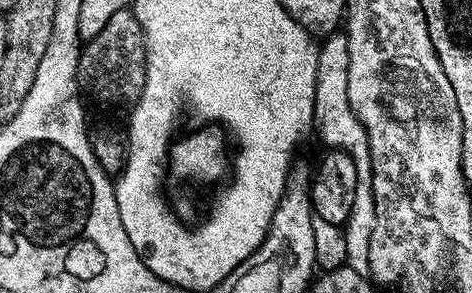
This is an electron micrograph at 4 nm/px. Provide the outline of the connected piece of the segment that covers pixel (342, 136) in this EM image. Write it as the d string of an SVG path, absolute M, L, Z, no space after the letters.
M336 33L328 36L319 48L317 63L317 85L315 86L315 122L314 130L328 144L328 148L345 153L357 165L357 193L353 196L353 209L349 209L349 217L342 228L343 251L347 254L346 266L352 267L357 273L367 275L369 272L369 243L373 241L373 225L377 225L377 205L373 197L373 161L369 153L369 137L365 133L365 125L353 113L349 103L349 41L346 34Z

